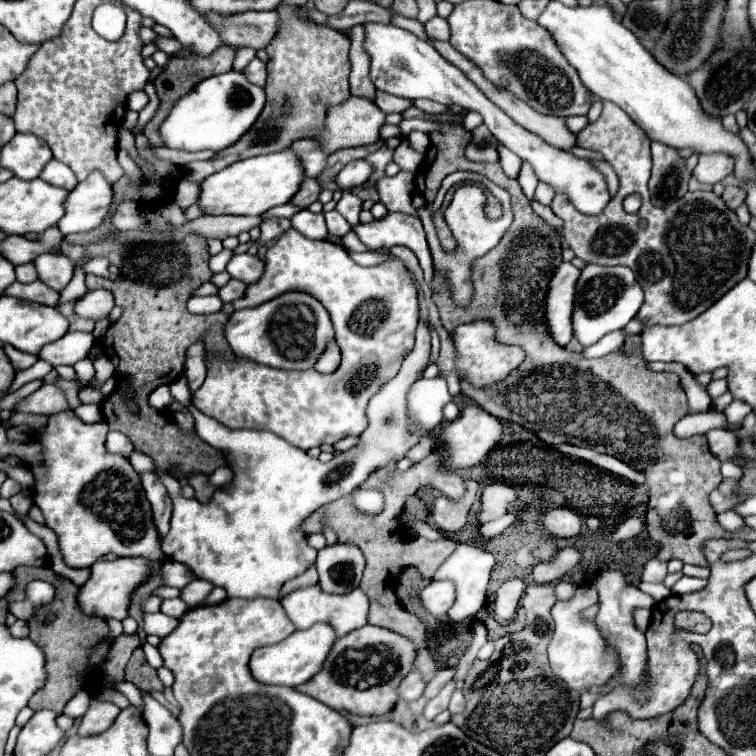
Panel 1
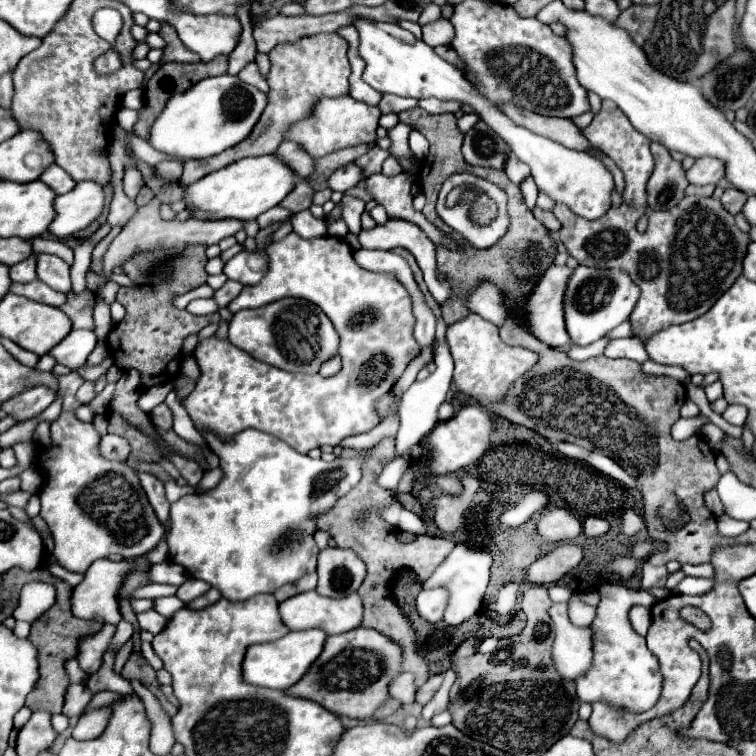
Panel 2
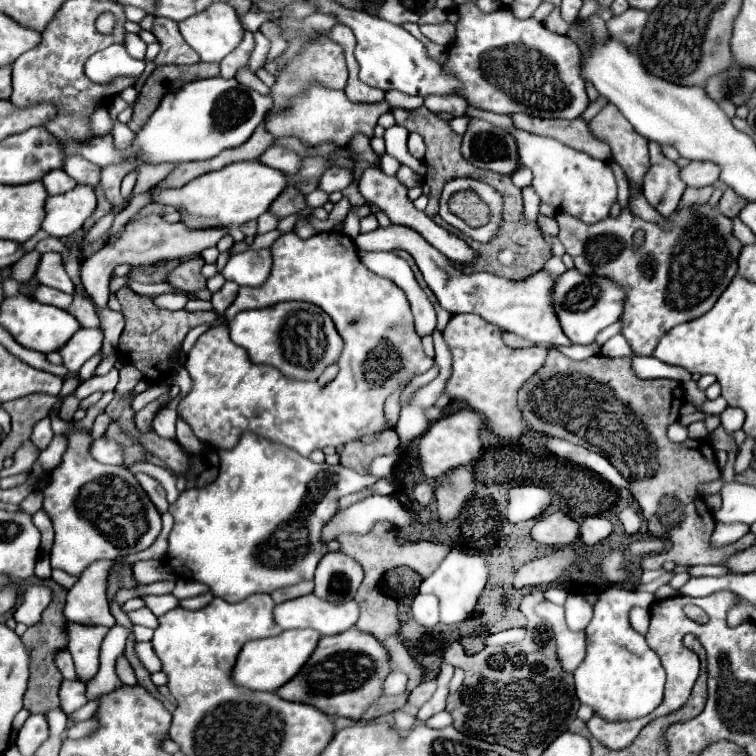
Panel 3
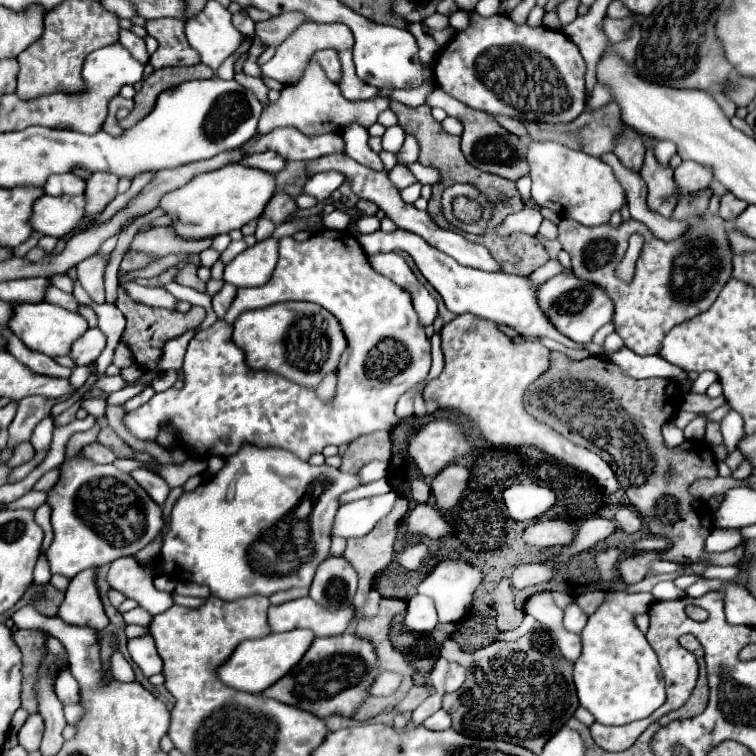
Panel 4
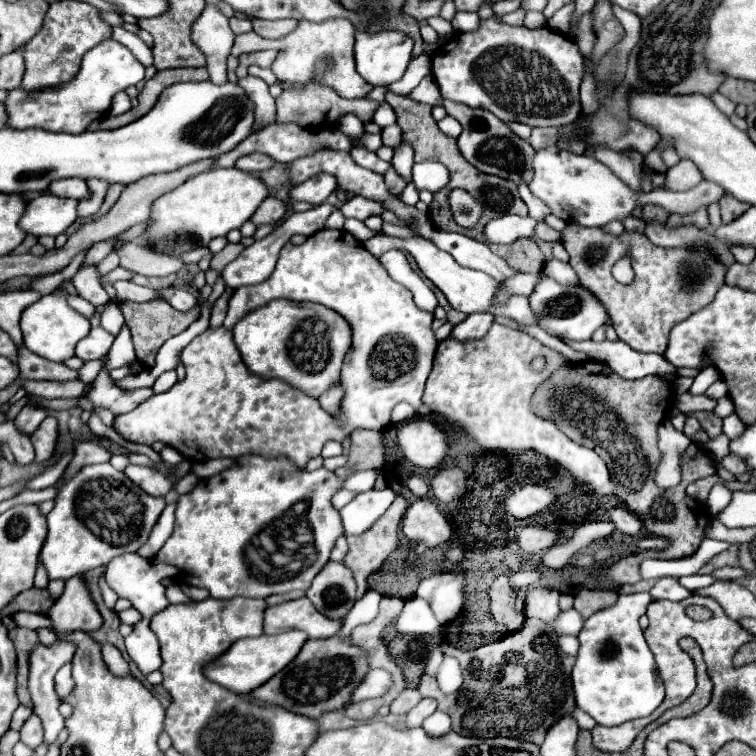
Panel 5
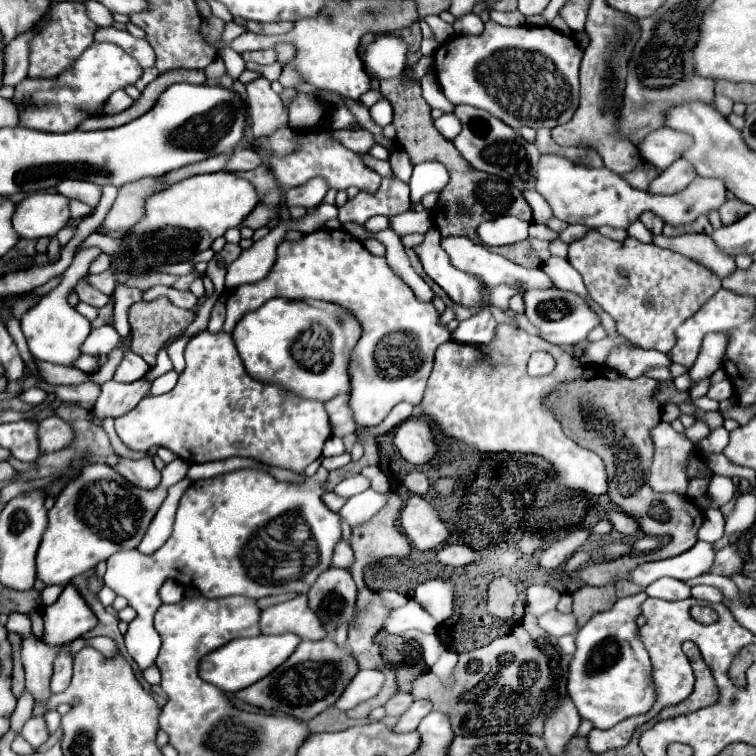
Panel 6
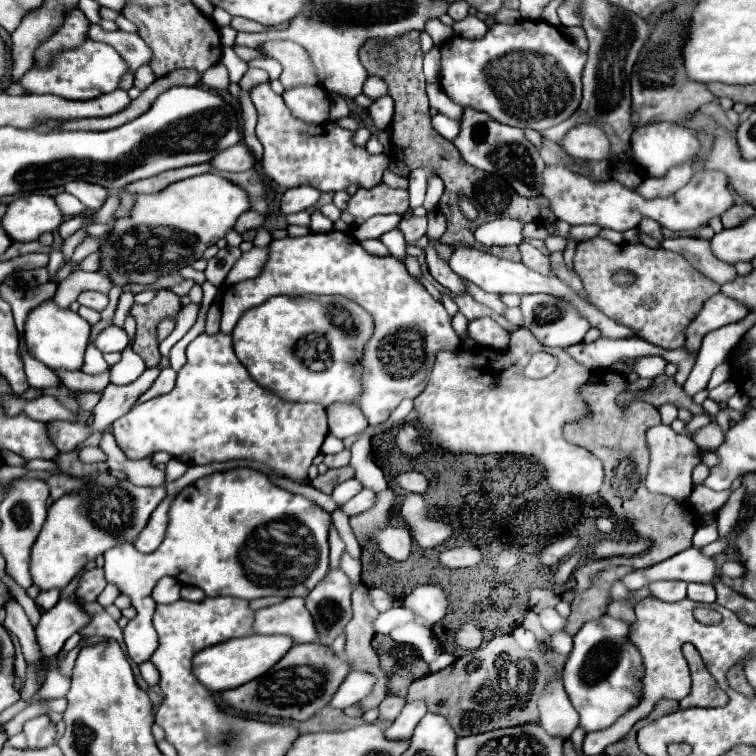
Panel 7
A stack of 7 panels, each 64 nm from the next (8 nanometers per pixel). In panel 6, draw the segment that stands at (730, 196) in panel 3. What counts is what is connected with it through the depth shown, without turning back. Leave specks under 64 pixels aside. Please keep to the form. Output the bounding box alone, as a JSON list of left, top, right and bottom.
[720,198,752,224]

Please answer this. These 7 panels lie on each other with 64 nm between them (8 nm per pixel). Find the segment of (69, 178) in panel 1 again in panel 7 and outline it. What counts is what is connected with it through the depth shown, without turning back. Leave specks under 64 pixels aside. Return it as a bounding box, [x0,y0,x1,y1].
[64,180,108,210]

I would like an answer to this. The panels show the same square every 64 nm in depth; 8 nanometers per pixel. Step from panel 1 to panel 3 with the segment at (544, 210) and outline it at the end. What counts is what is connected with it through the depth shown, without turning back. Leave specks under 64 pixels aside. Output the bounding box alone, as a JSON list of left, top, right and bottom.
[538,214,558,236]

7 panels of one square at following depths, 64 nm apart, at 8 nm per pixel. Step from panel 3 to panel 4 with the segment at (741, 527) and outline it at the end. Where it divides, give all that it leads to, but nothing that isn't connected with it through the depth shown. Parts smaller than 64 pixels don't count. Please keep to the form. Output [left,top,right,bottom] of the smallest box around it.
[706,528,742,552]

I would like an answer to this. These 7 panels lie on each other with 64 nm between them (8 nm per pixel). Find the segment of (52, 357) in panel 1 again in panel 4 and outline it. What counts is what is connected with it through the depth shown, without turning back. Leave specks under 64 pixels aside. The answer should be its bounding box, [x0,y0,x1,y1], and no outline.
[70,328,106,366]

